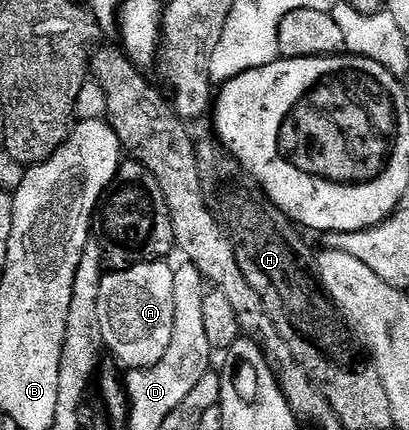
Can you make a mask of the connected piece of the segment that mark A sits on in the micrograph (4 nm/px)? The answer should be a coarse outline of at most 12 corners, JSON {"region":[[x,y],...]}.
{"region":[[167,262],[111,270],[97,318],[124,369],[151,368],[173,338]]}

